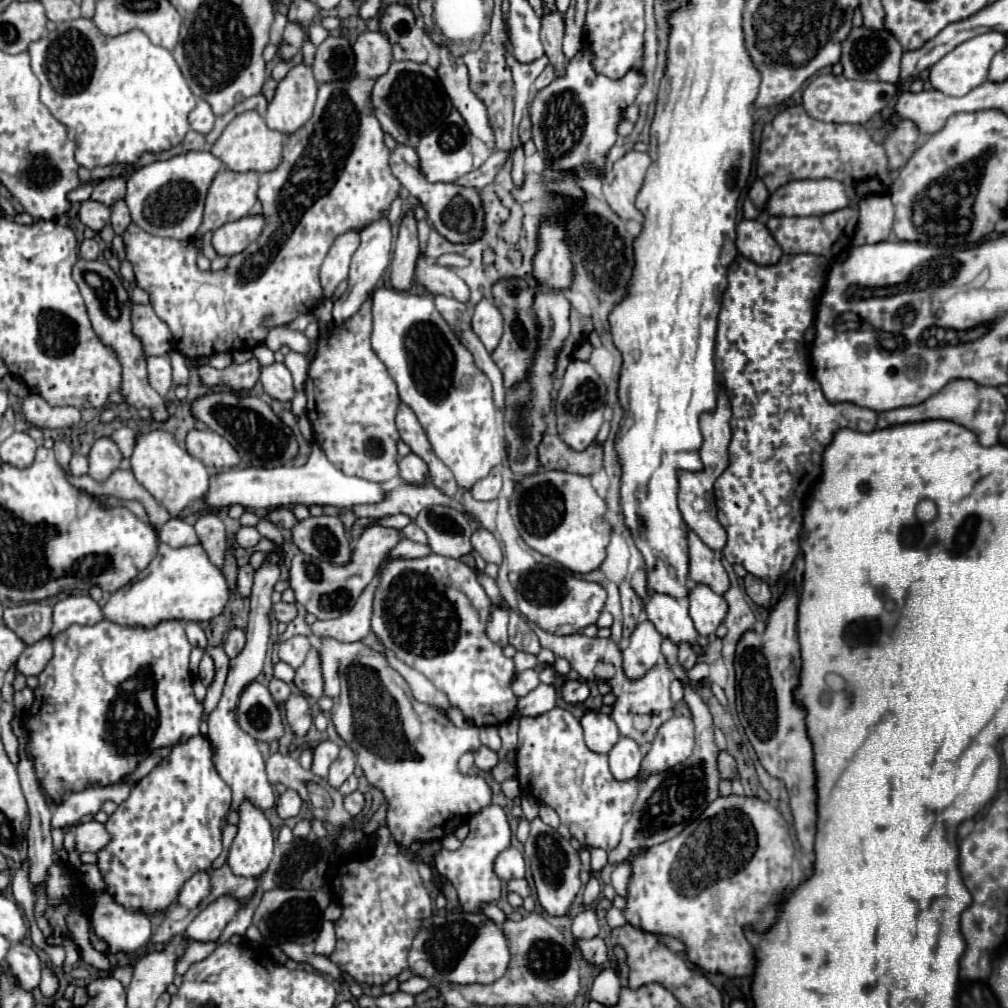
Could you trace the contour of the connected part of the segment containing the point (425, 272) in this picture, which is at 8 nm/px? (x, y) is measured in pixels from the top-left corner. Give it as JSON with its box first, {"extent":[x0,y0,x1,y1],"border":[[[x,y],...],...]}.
{"extent":[417,258,469,302],"border":[[[419,258],[417,282],[423,284],[433,294],[455,298],[459,302],[467,302],[469,300],[469,288],[455,274],[455,270],[431,264],[431,262],[427,262],[427,258]]]}

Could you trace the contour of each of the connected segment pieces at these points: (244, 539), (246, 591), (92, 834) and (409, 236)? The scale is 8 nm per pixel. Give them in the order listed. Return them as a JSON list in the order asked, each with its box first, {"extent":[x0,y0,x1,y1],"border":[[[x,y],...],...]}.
[{"extent":[237,526,261,548],"border":[[[243,526],[243,528],[237,532],[237,544],[239,544],[241,548],[253,548],[259,540],[261,540],[261,534],[259,534],[255,528],[251,528],[251,526]]]},{"extent":[237,564,253,598],"border":[[[249,564],[239,568],[239,578],[237,578],[237,592],[243,598],[251,596],[251,588],[253,588],[253,568]]]},{"extent":[75,822,111,852],"border":[[[83,822],[75,826],[75,838],[77,838],[77,850],[79,852],[99,852],[105,844],[109,844],[111,836],[101,822]]]},{"extent":[391,210,419,290],"border":[[[409,210],[399,226],[399,236],[391,260],[391,284],[397,290],[409,290],[413,284],[413,274],[419,258],[419,240],[417,240],[417,220],[413,210]]]}]

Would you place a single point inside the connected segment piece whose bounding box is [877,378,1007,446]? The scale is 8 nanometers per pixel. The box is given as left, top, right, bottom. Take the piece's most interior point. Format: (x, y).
(980, 408)

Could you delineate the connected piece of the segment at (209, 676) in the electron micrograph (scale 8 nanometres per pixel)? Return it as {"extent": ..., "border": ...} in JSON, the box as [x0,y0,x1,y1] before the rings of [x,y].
{"extent":[199,654,215,686],"border":[[[203,654],[201,664],[199,664],[199,678],[201,678],[201,682],[203,682],[205,686],[209,686],[209,684],[211,684],[211,680],[213,680],[213,676],[215,676],[213,658],[211,658],[209,654]]]}

